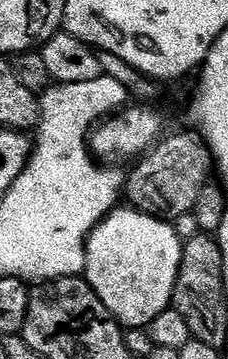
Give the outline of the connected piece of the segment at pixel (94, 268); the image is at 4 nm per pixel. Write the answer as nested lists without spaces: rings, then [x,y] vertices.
[[[115,208],[109,216],[90,233],[86,241],[86,269],[84,277],[90,287],[100,296],[104,308],[112,312],[112,316],[123,327],[149,327],[168,309],[174,301],[174,285],[182,259],[183,239],[173,230],[169,221],[161,217],[144,214],[141,210],[133,208]]]

